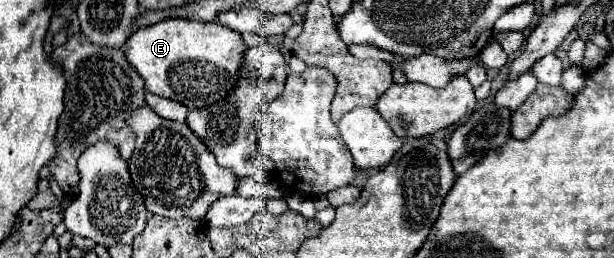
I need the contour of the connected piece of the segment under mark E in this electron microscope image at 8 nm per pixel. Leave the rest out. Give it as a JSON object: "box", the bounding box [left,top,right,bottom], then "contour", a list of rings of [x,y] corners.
{"box":[123,19,245,109],"contour":[[[165,19],[137,29],[123,45],[127,61],[145,81],[145,89],[179,101],[187,109],[201,109],[219,101],[233,89],[245,43],[237,31],[217,23],[199,23],[189,19]]]}

